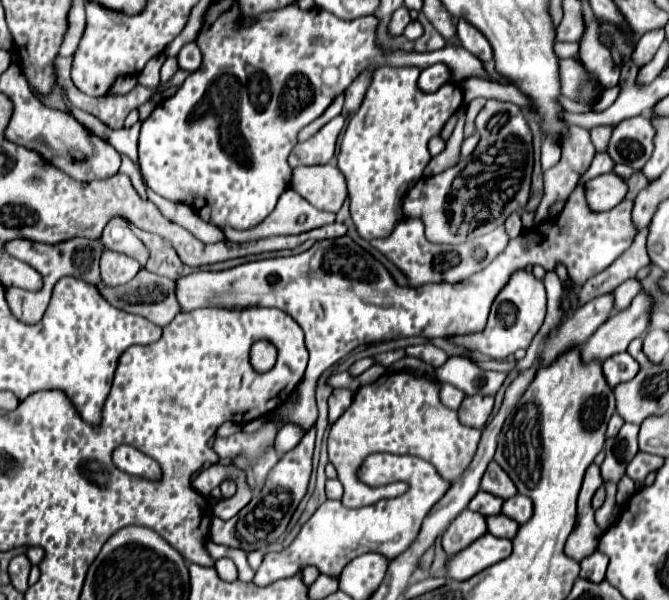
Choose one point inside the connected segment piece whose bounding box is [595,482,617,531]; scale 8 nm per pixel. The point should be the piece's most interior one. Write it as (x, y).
(603, 515)

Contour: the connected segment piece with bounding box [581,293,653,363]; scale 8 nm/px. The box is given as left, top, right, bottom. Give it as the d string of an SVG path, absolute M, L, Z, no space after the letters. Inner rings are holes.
M639 293L631 307L615 313L609 317L583 345L581 345L581 359L583 363L589 361L605 361L609 355L621 353L627 349L627 345L645 333L649 327L649 317L651 317L653 301Z

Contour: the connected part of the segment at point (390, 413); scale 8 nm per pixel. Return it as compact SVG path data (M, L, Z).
M389 371L379 377L373 385L363 385L353 397L349 409L331 425L327 439L329 461L337 469L337 479L343 483L343 505L365 507L379 499L402 495L408 489L405 482L394 482L382 487L367 487L357 479L357 467L365 455L387 451L387 453L409 453L425 461L431 461L437 473L445 481L455 481L461 471L471 463L473 451L477 449L481 431L459 423L457 411L447 409L439 401L439 383L417 379L403 371Z

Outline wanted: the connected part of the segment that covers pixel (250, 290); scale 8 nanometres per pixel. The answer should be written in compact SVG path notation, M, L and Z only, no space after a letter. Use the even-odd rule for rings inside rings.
M577 185L557 219L547 219L545 223L523 231L519 237L509 241L507 249L487 269L453 285L431 283L417 289L399 287L375 257L361 249L351 237L343 235L337 239L317 241L311 249L291 257L243 263L219 273L195 271L177 279L175 295L181 313L199 307L277 307L295 317L305 333L309 365L303 385L297 387L297 403L285 403L281 407L281 417L275 421L297 423L307 431L317 421L315 385L319 375L349 351L371 341L413 335L455 337L481 333L485 329L491 303L509 281L509 275L525 269L527 265L541 265L545 271L555 271L561 263L567 267L571 283L581 287L589 277L607 269L625 249L629 249L637 235L631 227L633 223L629 223L631 205L633 201L621 201L611 211L593 213L585 207L583 185Z

